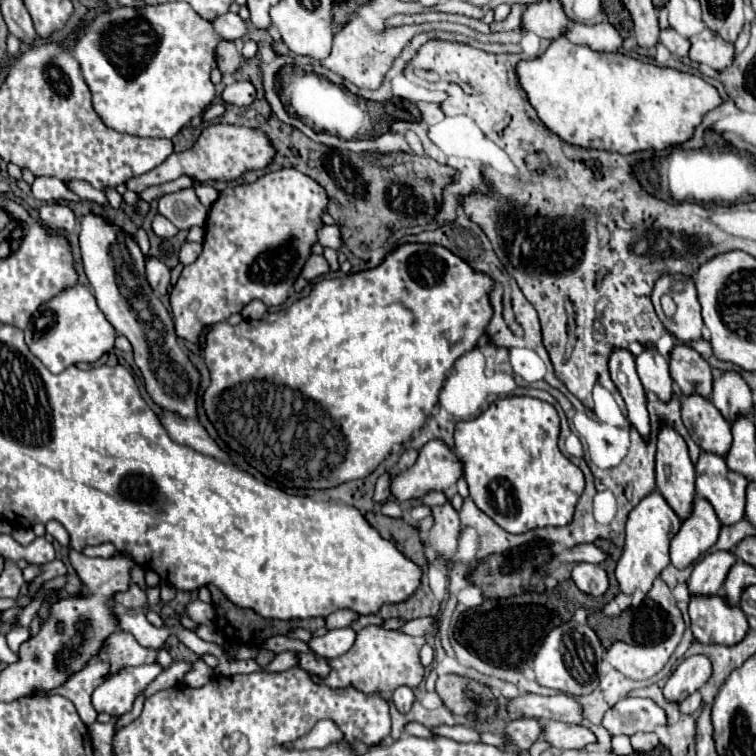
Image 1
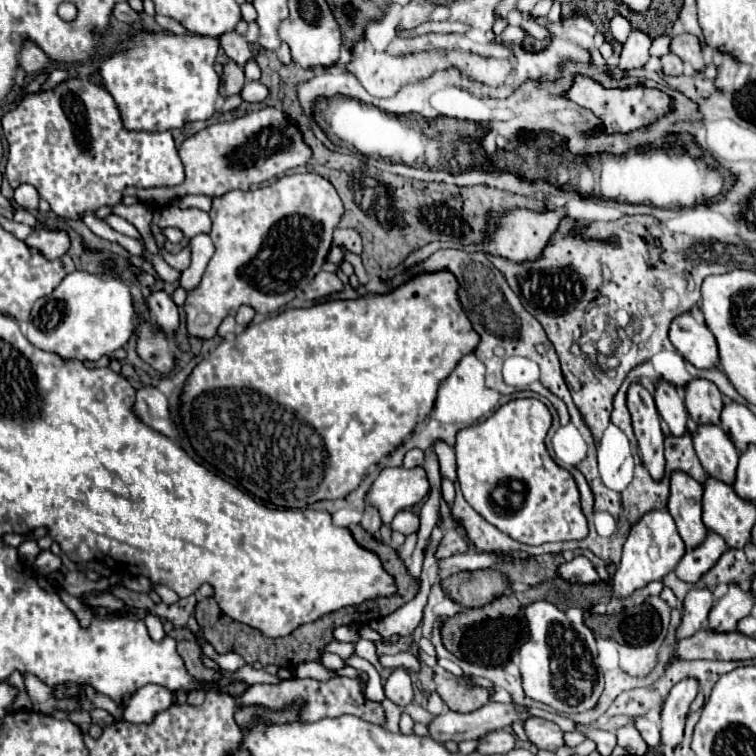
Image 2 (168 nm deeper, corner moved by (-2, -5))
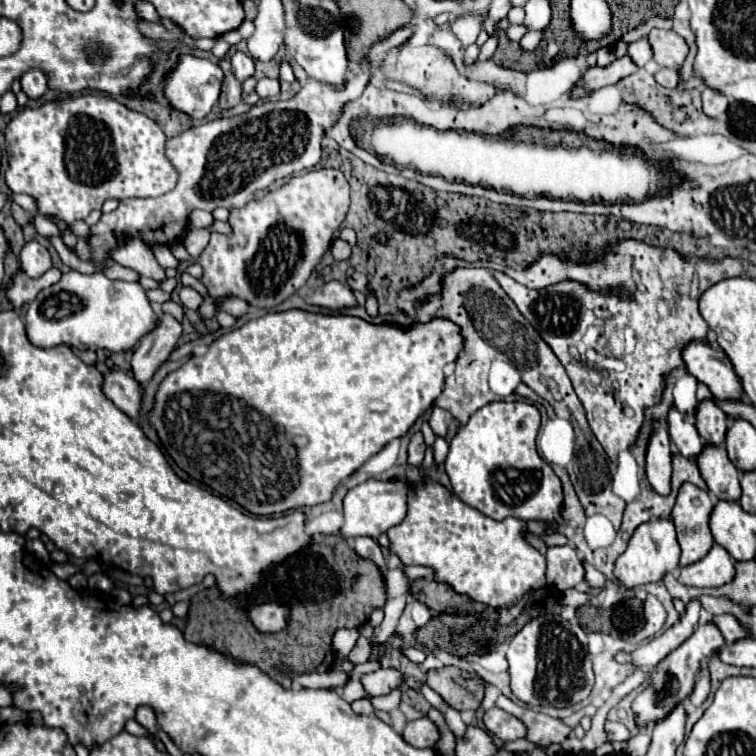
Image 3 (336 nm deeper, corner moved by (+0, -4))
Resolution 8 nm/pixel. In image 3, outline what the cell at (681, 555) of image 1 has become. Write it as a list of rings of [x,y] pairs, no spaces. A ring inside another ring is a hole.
[[[715,544],[705,558],[679,568],[677,578],[685,586],[723,586],[733,578],[733,564],[735,560],[729,556],[729,552],[723,546]]]

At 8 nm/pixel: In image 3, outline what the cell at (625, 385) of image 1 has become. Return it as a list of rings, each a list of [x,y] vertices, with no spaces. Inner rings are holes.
[[[653,420],[645,454],[645,474],[657,494],[665,496],[671,492],[671,448],[667,426],[661,420]]]

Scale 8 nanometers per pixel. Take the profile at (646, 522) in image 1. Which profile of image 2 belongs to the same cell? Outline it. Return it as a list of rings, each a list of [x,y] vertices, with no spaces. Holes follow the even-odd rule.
[[[667,509],[649,511],[631,527],[631,533],[623,545],[621,563],[613,575],[613,589],[621,597],[629,597],[633,591],[649,585],[651,581],[661,581],[669,571],[677,567],[681,557],[685,555],[685,543],[677,533],[675,521],[671,519]]]

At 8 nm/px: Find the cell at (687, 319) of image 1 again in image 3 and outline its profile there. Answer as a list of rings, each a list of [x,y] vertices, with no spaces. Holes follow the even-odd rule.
[[[691,340],[685,344],[683,362],[687,372],[699,382],[707,384],[717,400],[721,398],[741,398],[741,382],[733,372],[729,358],[715,350],[709,342]]]

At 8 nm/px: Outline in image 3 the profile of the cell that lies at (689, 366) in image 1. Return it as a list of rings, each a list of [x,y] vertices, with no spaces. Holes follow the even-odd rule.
[[[701,400],[695,410],[695,426],[705,442],[721,444],[727,432],[727,414],[715,404],[715,400]]]

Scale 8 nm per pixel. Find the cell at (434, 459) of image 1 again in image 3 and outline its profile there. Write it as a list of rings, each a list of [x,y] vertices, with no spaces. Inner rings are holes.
[[[391,478],[391,480],[367,480],[355,488],[351,488],[343,500],[343,512],[345,512],[345,524],[341,528],[341,534],[345,538],[351,536],[371,536],[379,538],[389,528],[397,526],[407,512],[407,494],[409,484],[403,478]]]

